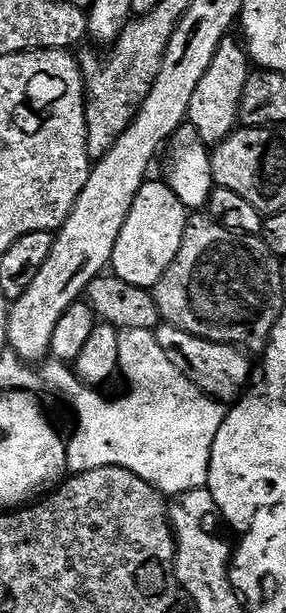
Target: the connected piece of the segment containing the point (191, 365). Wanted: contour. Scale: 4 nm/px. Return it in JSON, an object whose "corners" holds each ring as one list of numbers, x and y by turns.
{"corners":[[166,324,156,326,154,331,157,344,161,346,161,352,165,352,169,364,176,366,198,390,203,390,224,404,240,397,241,391,248,385,247,377,251,374,251,362,247,359,250,357,240,347,210,342]]}

